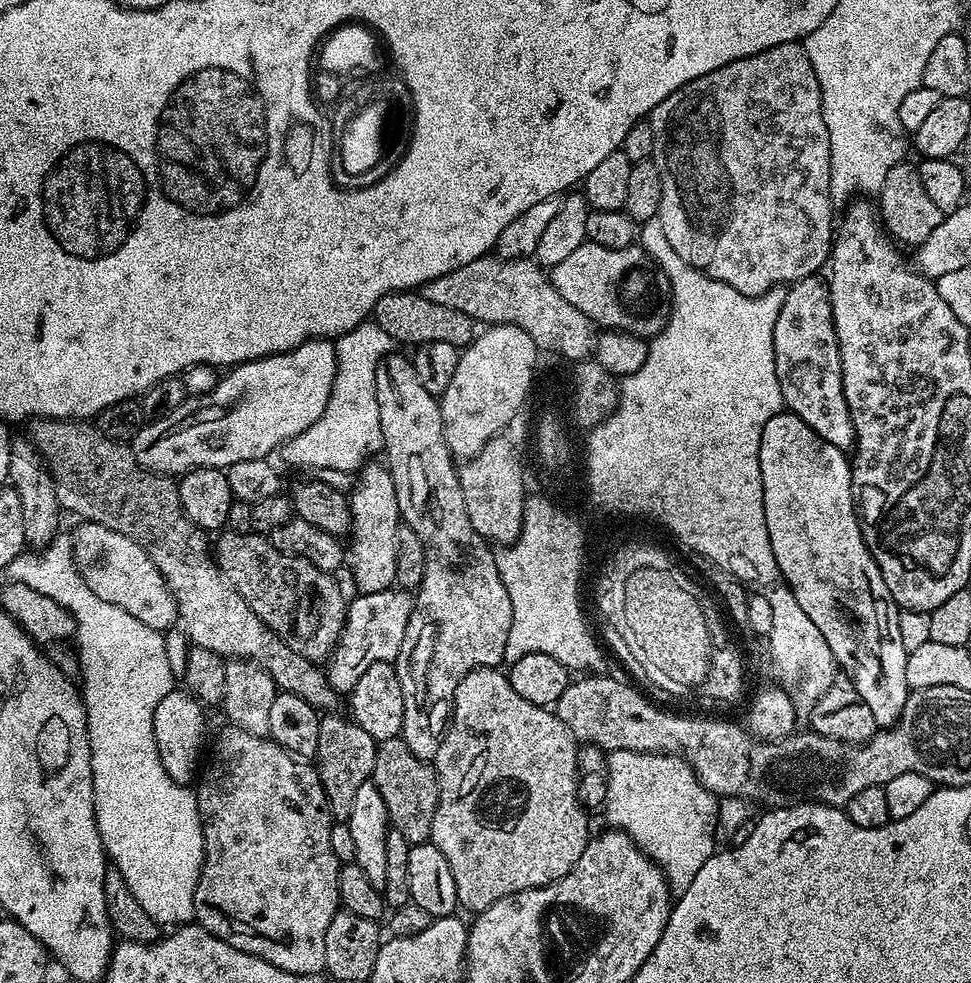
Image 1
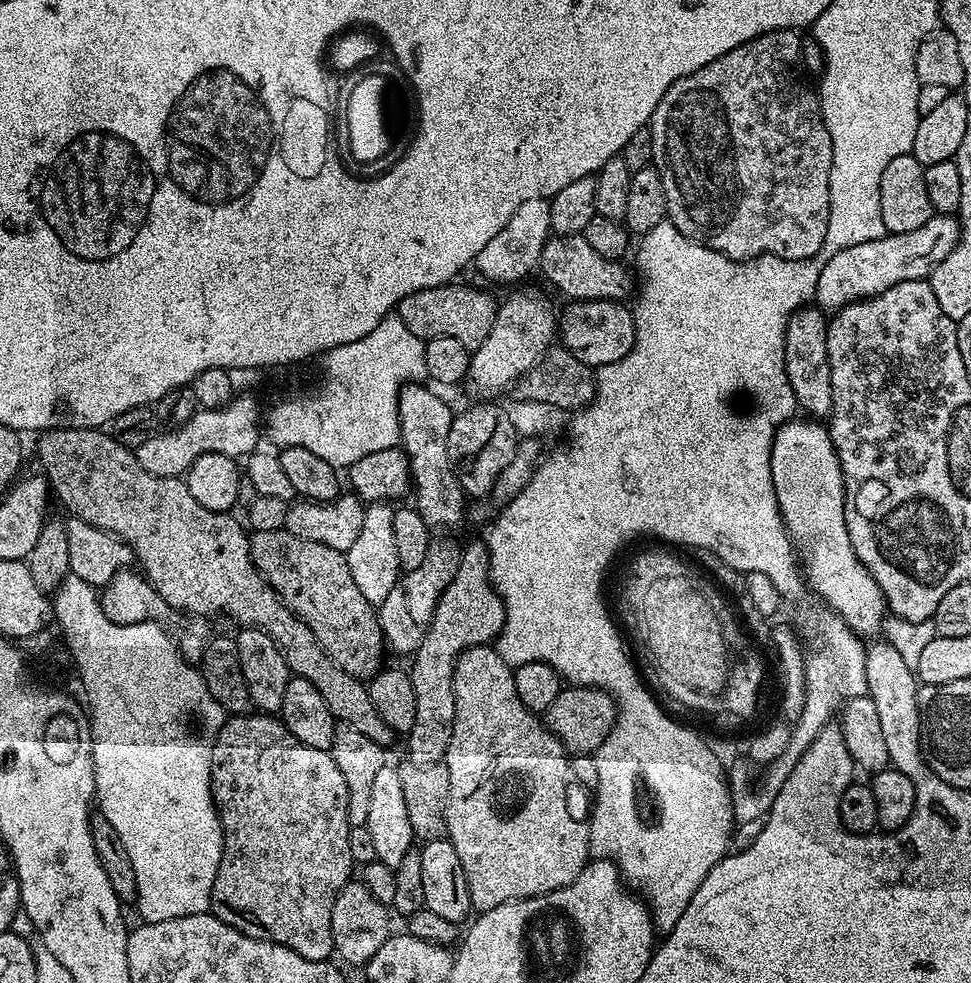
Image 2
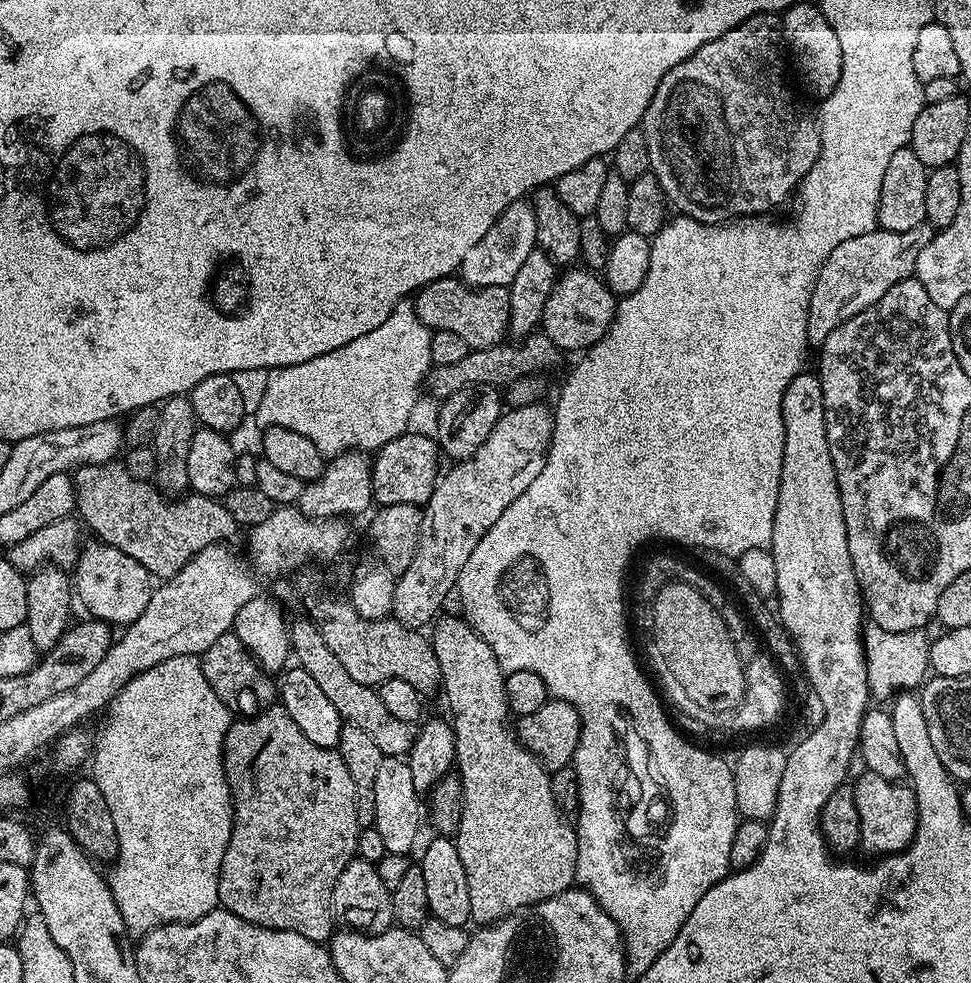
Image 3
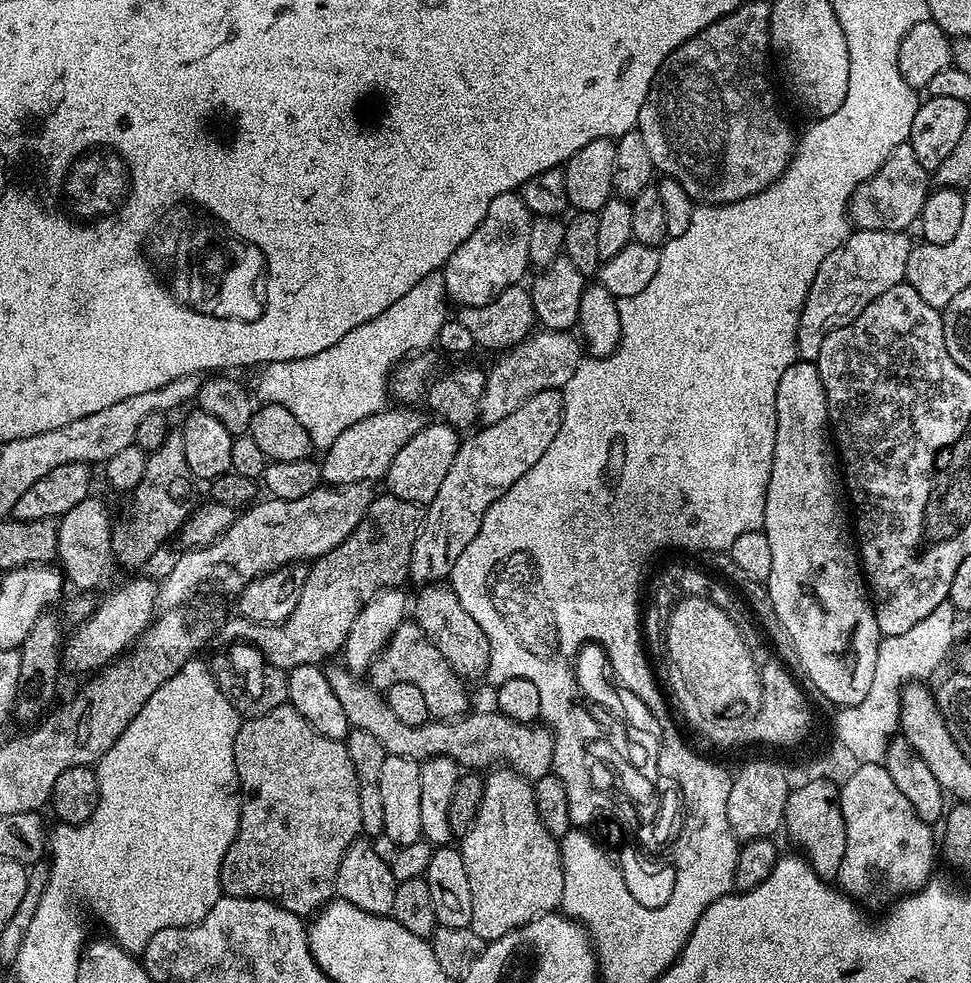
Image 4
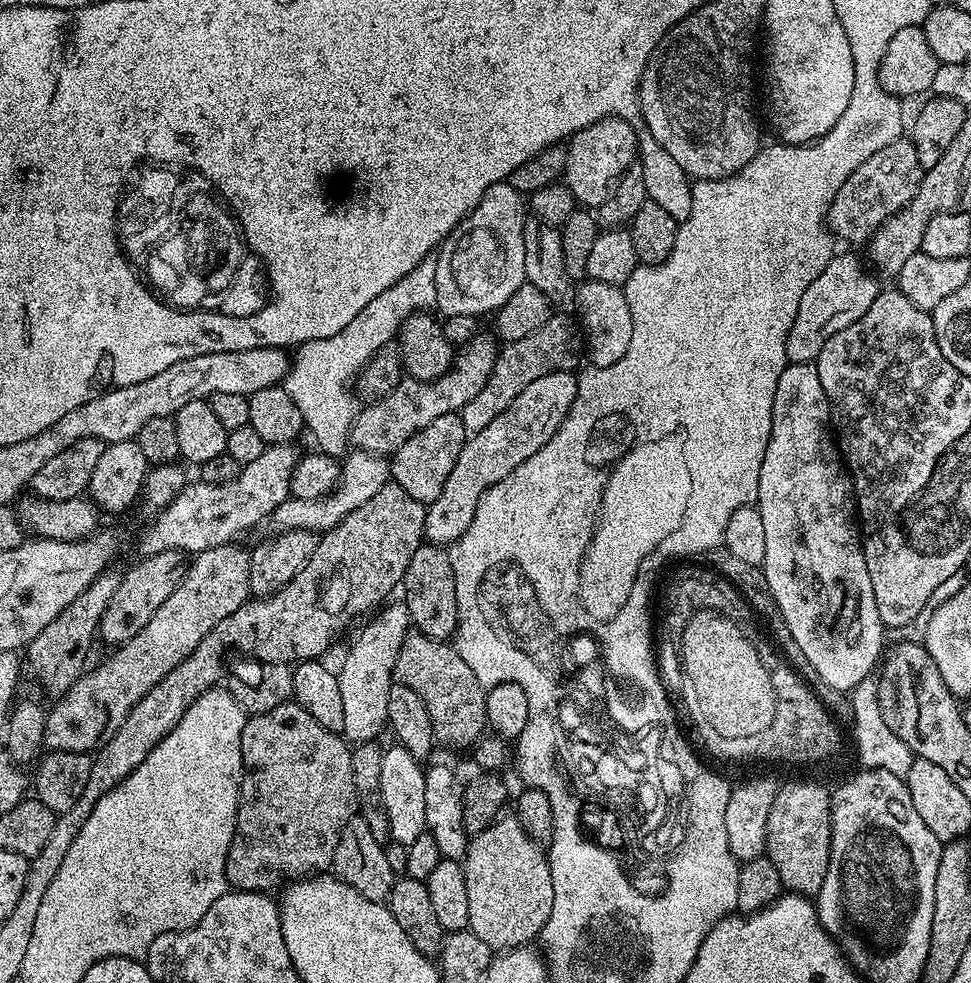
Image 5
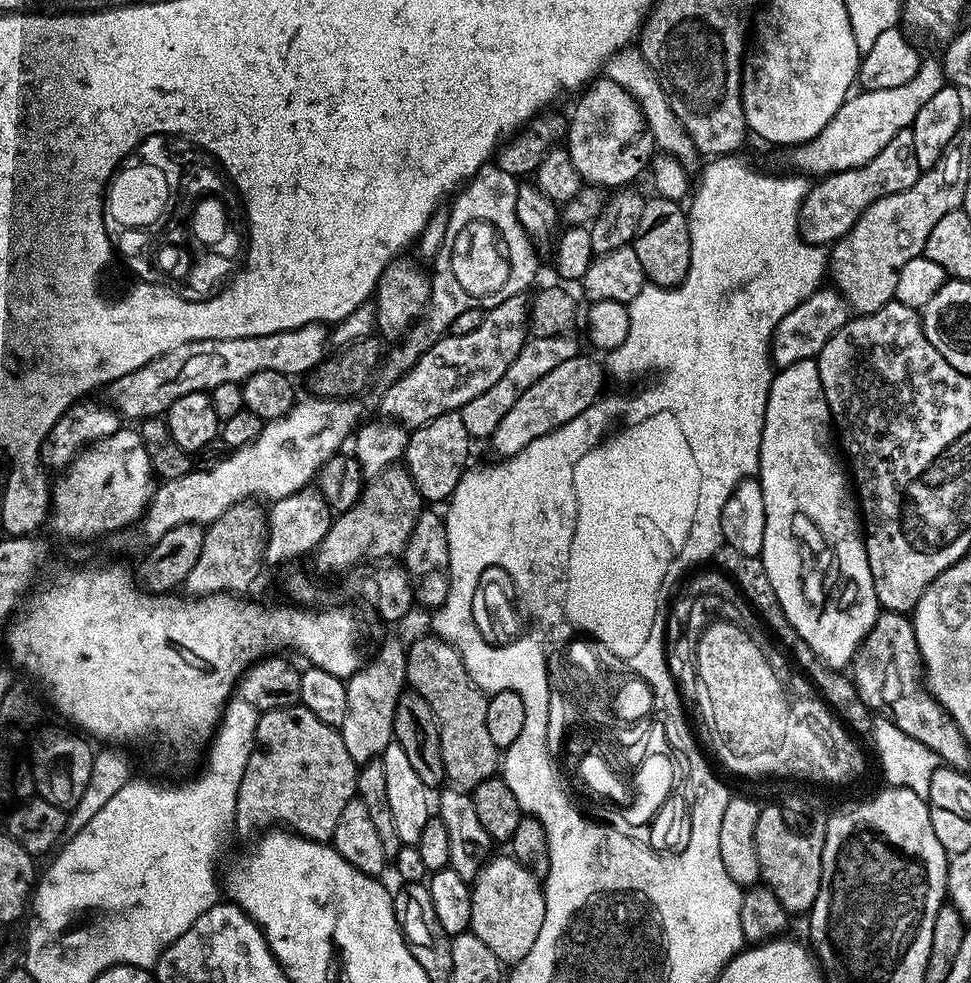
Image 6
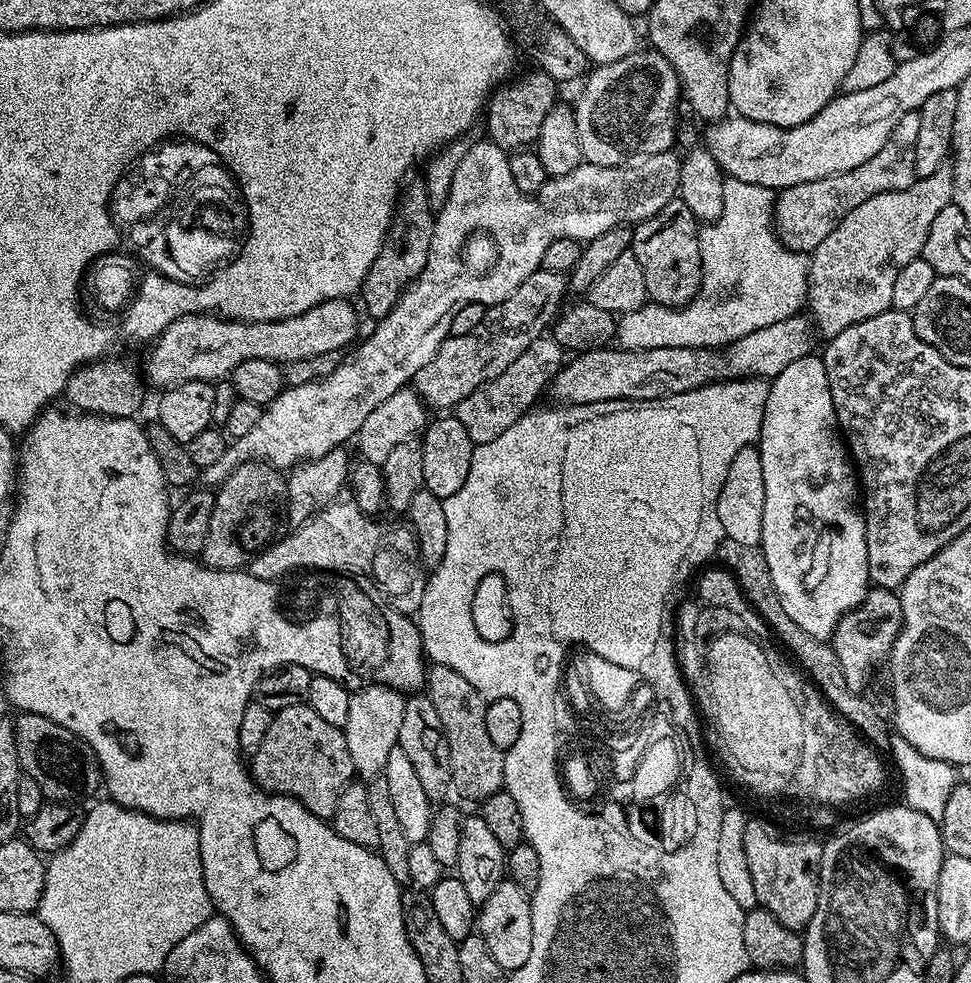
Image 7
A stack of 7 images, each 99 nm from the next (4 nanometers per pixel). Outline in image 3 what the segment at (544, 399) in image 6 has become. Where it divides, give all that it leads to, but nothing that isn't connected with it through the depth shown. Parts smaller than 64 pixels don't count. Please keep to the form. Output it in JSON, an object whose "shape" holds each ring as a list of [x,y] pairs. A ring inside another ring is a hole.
{"shape":[[[544,402],[527,404],[521,408],[509,407],[501,415],[500,420],[490,432],[490,438],[468,460],[461,460],[451,465],[452,469],[445,471],[436,481],[434,494],[430,494],[428,503],[423,505],[422,530],[418,538],[418,550],[414,562],[406,566],[404,572],[399,573],[394,590],[394,602],[392,603],[392,616],[408,628],[417,630],[431,625],[437,619],[440,607],[444,599],[456,587],[458,574],[462,574],[462,566],[470,554],[474,554],[474,546],[482,542],[482,534],[502,518],[502,510],[542,474],[542,466],[548,458],[548,447],[552,445],[552,417],[553,409],[547,408]]]}

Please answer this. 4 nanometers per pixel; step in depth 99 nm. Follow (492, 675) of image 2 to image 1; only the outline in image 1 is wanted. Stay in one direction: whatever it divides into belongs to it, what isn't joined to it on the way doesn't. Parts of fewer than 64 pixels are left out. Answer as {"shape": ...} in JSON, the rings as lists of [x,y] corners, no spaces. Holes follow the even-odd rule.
{"shape":[[[499,667],[475,668],[470,675],[462,680],[452,703],[452,719],[450,727],[444,734],[444,741],[434,761],[436,777],[440,779],[440,801],[438,810],[434,810],[434,826],[432,827],[431,843],[446,854],[450,862],[450,870],[454,873],[454,884],[458,886],[460,908],[469,908],[472,914],[479,914],[494,906],[498,898],[506,898],[510,894],[518,894],[531,888],[545,888],[547,884],[561,880],[570,874],[577,862],[582,858],[590,839],[588,833],[588,816],[580,805],[580,752],[574,733],[556,717],[555,711],[534,706],[534,702],[526,702],[514,686],[510,686],[507,675]]]}

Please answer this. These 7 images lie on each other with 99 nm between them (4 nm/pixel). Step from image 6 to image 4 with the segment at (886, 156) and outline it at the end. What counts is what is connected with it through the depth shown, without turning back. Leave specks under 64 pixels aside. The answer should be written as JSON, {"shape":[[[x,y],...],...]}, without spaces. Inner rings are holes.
{"shape":[[[908,143],[899,144],[866,182],[854,190],[848,203],[848,219],[859,231],[908,232],[919,221],[920,211],[930,191],[930,173],[918,162]]]}

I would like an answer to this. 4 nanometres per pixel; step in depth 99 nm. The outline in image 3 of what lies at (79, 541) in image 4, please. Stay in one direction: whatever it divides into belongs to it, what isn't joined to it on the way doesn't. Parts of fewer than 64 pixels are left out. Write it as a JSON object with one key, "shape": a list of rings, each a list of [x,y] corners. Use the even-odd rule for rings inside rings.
{"shape":[[[103,542],[85,543],[80,561],[74,569],[74,592],[82,603],[88,607],[89,617],[117,626],[127,626],[137,620],[146,610],[146,602],[150,602],[154,591],[154,577],[142,566],[142,562],[134,562],[130,554],[122,554],[112,544]]]}

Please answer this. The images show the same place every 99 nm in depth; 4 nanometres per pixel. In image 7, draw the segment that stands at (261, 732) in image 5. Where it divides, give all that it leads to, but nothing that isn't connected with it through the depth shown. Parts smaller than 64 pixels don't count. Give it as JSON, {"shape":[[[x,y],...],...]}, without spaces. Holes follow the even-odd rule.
{"shape":[[[307,702],[277,708],[272,713],[270,730],[262,737],[262,746],[251,753],[252,779],[269,794],[292,796],[310,814],[331,818],[343,788],[353,783],[356,771],[350,762],[343,728],[330,726]]]}

